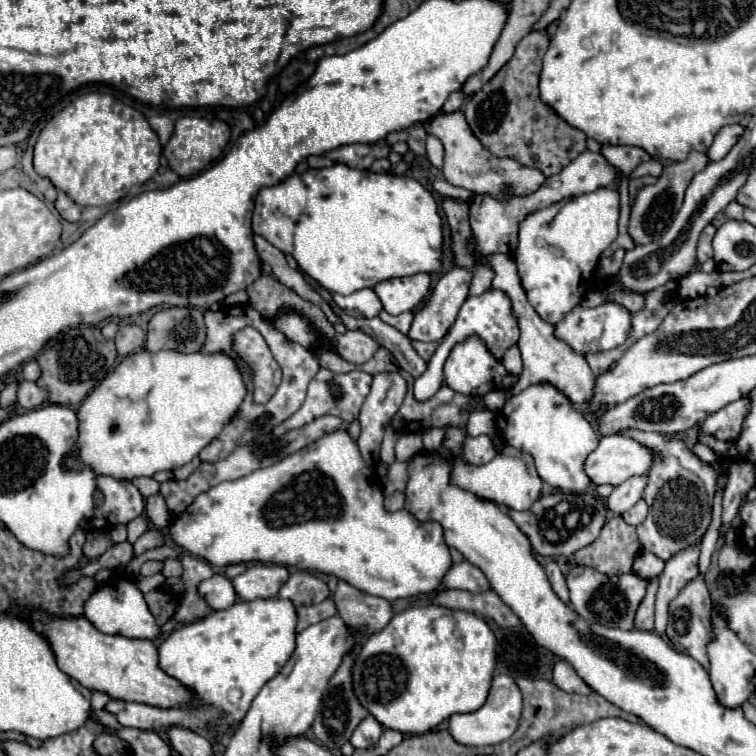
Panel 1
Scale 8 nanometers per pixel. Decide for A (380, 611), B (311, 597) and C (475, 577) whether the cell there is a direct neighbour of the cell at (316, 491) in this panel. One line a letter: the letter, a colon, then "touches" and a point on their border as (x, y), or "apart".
A: touches (363, 591)
B: touches (310, 571)
C: touches (445, 575)

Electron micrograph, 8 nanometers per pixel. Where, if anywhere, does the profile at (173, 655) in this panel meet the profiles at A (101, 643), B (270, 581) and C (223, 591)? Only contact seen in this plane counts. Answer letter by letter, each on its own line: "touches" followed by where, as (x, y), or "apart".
A: touches (151, 705)
B: touches (257, 598)
C: touches (227, 607)

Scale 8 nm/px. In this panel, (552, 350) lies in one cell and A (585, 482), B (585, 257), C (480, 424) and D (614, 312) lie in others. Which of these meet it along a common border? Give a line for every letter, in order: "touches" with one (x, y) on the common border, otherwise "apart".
A: touches (534, 384)
B: touches (526, 295)
C: touches (490, 409)
D: touches (567, 343)

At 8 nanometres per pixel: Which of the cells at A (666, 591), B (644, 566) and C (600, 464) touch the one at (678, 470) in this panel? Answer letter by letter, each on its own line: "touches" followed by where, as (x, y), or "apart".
A: touches (681, 549)
B: touches (653, 554)
C: touches (645, 446)

